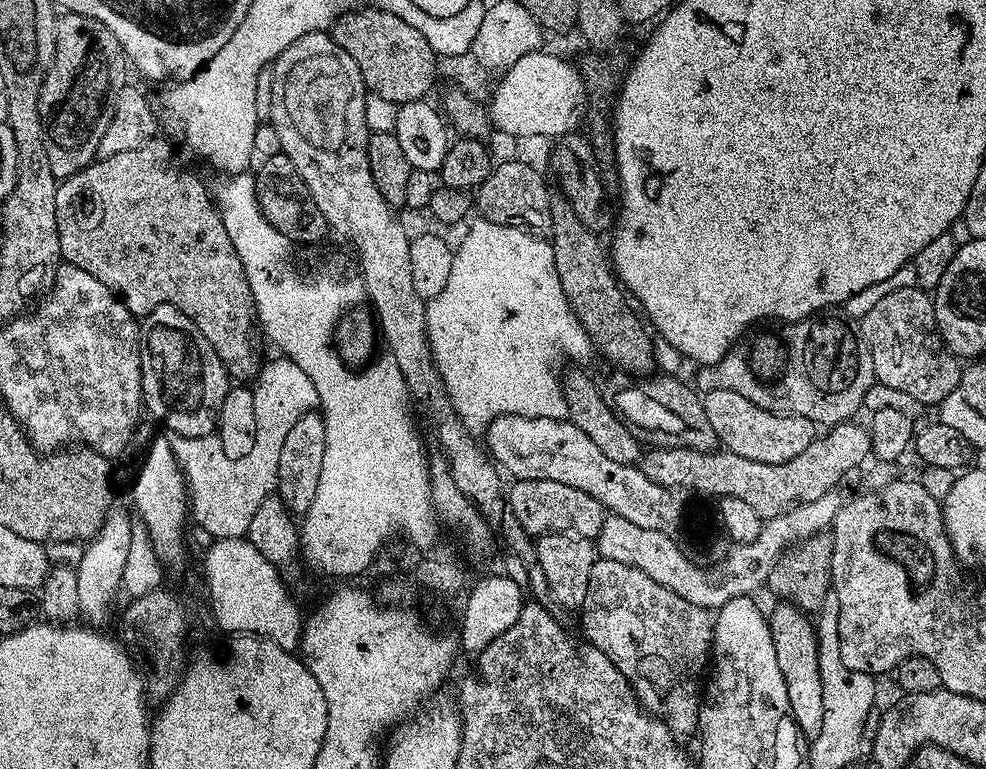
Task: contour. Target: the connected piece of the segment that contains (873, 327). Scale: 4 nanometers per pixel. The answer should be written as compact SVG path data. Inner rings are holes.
M913 286L886 294L886 298L859 321L858 331L868 345L879 383L910 394L921 406L940 404L959 389L961 361L948 351L941 338L936 327L936 305L925 289Z

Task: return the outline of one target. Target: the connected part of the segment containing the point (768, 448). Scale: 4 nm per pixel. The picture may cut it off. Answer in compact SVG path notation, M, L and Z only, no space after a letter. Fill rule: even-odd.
M710 388L703 393L702 399L717 441L727 451L738 454L738 458L750 458L750 462L790 462L790 458L798 458L818 435L818 426L810 418L762 410L762 406L754 406L750 398L742 398L742 394L734 390Z

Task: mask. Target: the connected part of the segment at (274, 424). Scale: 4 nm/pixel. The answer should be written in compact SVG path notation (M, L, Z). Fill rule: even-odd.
M277 355L275 359L265 359L261 363L260 372L250 388L257 422L252 456L248 454L248 460L240 458L240 464L232 464L228 472L220 472L220 476L216 476L216 488L212 488L216 496L208 496L208 488L204 488L204 484L200 484L196 493L190 496L191 519L217 540L247 537L250 521L258 506L262 506L264 499L276 492L278 457L282 454L282 445L286 443L286 434L290 434L294 422L298 422L302 414L313 411L320 402L314 382L310 382L310 374L306 374L298 362L282 355Z

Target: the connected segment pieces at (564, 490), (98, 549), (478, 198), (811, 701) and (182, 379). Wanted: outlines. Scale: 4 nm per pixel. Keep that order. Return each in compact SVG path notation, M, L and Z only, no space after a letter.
M516 480L513 488L506 492L506 504L517 522L533 538L546 532L573 532L594 538L600 532L606 510L590 494L574 490L574 486L562 486L562 482L545 480Z
M114 506L109 509L103 520L99 532L87 543L87 548L76 564L76 577L78 578L78 604L81 617L91 627L98 630L106 628L120 602L119 594L122 594L122 578L126 554L130 546L131 528L133 519L129 518L127 512Z
M520 160L497 163L474 192L474 208L483 219L511 228L522 228L541 238L547 237L551 230L550 202L550 189L544 185L539 170Z
M791 602L777 604L780 605L768 616L770 634L774 640L774 655L778 658L778 670L782 670L782 682L786 682L786 698L790 698L790 710L794 722L800 727L802 735L811 741L818 738L818 730L822 728L822 674L818 668L816 629L803 608Z
M163 304L139 321L142 404L177 436L198 438L217 431L222 404L230 389L230 377L214 354L214 346L202 338L202 330L172 304Z

